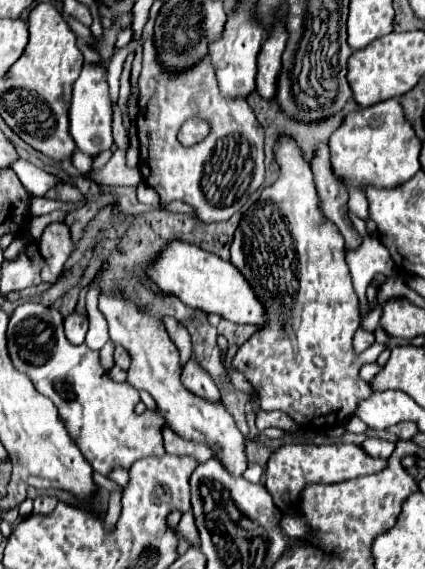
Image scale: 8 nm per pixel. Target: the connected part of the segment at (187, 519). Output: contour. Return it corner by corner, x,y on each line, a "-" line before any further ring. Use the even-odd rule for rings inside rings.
189,510
183,514
179,526
175,528
175,532
183,532
185,538
189,538
189,542
195,546
195,548
201,548
201,542
199,542
199,532
197,532
197,526
195,526
195,519
192,510

